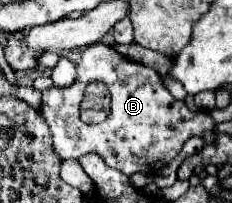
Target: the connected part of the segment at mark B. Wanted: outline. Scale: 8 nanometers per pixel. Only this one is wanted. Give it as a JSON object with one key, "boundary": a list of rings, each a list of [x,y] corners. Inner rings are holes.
{"boundary":[[[107,43],[89,45],[83,51],[73,85],[43,91],[41,113],[53,133],[55,153],[59,153],[61,159],[79,159],[81,155],[95,153],[109,167],[115,167],[129,177],[133,173],[157,173],[175,159],[189,137],[201,137],[205,131],[215,129],[215,121],[209,111],[191,111],[183,101],[177,101],[167,91],[157,71],[143,63],[129,61]],[[91,81],[101,81],[111,91],[111,113],[97,125],[87,125],[79,119],[83,91]]]}

